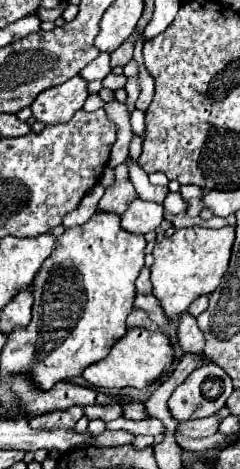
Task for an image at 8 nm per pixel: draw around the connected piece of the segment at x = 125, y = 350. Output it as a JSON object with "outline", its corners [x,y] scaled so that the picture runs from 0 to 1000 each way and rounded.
{"outline":[[[533,699],[517,721],[492,725],[450,759],[383,780],[367,780],[342,793],[342,806],[417,827],[517,827],[517,823],[558,823],[558,827],[600,827],[658,810],[667,802],[692,802],[708,793],[708,776],[725,768],[717,738],[700,721],[667,704],[617,704],[617,699]]]}

